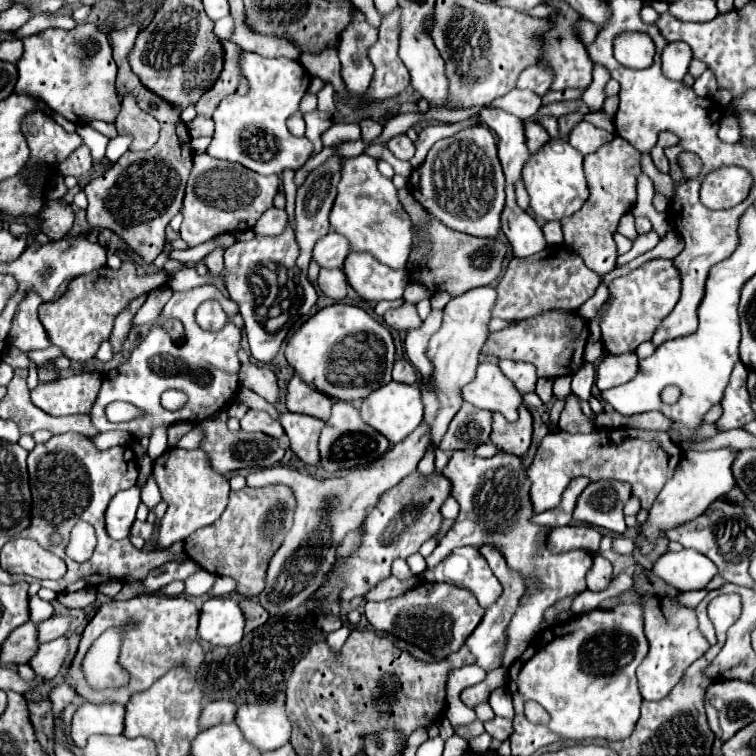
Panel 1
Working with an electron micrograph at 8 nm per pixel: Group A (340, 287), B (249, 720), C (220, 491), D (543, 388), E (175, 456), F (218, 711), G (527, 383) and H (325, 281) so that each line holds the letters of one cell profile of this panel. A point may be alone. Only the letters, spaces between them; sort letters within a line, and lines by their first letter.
A H
B
C E
D
F
G

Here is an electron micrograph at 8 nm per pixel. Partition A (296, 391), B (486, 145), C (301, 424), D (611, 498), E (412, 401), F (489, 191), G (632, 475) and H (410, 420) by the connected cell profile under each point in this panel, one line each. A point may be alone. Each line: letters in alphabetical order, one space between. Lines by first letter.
A
B F
C
D
E H
G

